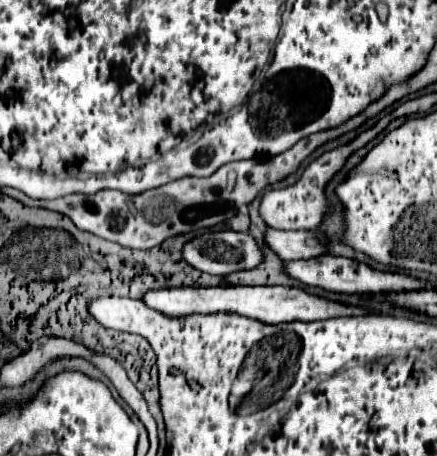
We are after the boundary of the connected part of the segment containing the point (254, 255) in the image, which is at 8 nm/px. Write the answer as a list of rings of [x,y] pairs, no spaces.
[[[234,230],[204,232],[204,234],[192,238],[190,242],[186,242],[182,250],[184,250],[182,258],[190,266],[194,266],[196,270],[206,272],[206,274],[220,274],[220,276],[230,274],[230,272],[238,272],[238,270],[250,270],[250,268],[258,266],[262,260],[260,246],[254,242],[254,238],[244,232],[234,232]]]

